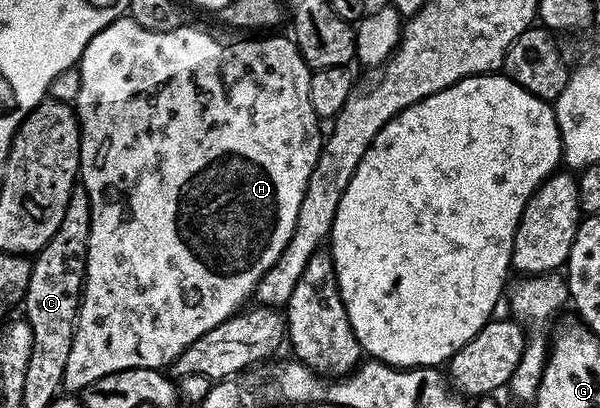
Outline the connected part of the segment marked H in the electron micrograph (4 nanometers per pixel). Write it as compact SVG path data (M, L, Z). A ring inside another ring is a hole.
M123 16L117 18L112 24L108 24L96 36L92 36L92 40L84 48L82 61L77 65L80 72L80 96L76 96L76 100L72 105L78 116L78 127L82 129L82 139L80 140L80 184L88 192L88 200L92 204L92 228L88 236L86 284L82 291L82 302L78 306L78 324L74 328L72 348L68 352L68 368L64 368L64 376L62 377L63 387L67 391L81 392L88 384L92 384L112 372L120 372L128 368L162 370L169 367L180 356L180 352L184 352L184 348L188 348L188 344L192 344L192 340L200 340L200 336L204 336L204 332L216 328L225 318L235 313L241 307L238 305L245 298L249 299L253 295L259 280L265 276L268 268L272 268L272 264L276 264L276 260L280 260L280 252L284 252L288 240L294 235L296 212L300 212L300 200L304 200L304 188L308 184L308 176L312 176L312 168L322 151L324 130L318 127L321 126L320 119L312 108L312 100L308 100L308 84L310 83L312 71L302 58L298 45L290 36L286 36L286 38L266 37L270 36L255 37L258 38L255 42L217 42L212 35L205 34L204 31L197 30L196 27L190 26L190 24L184 24L172 32L148 32L148 28L140 28L140 24L136 24L128 16Z

